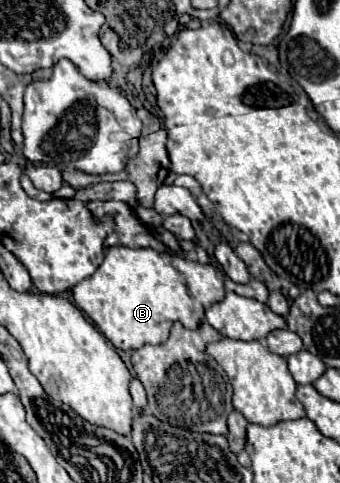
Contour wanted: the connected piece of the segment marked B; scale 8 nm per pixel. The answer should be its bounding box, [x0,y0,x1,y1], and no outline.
[74,246,224,350]

